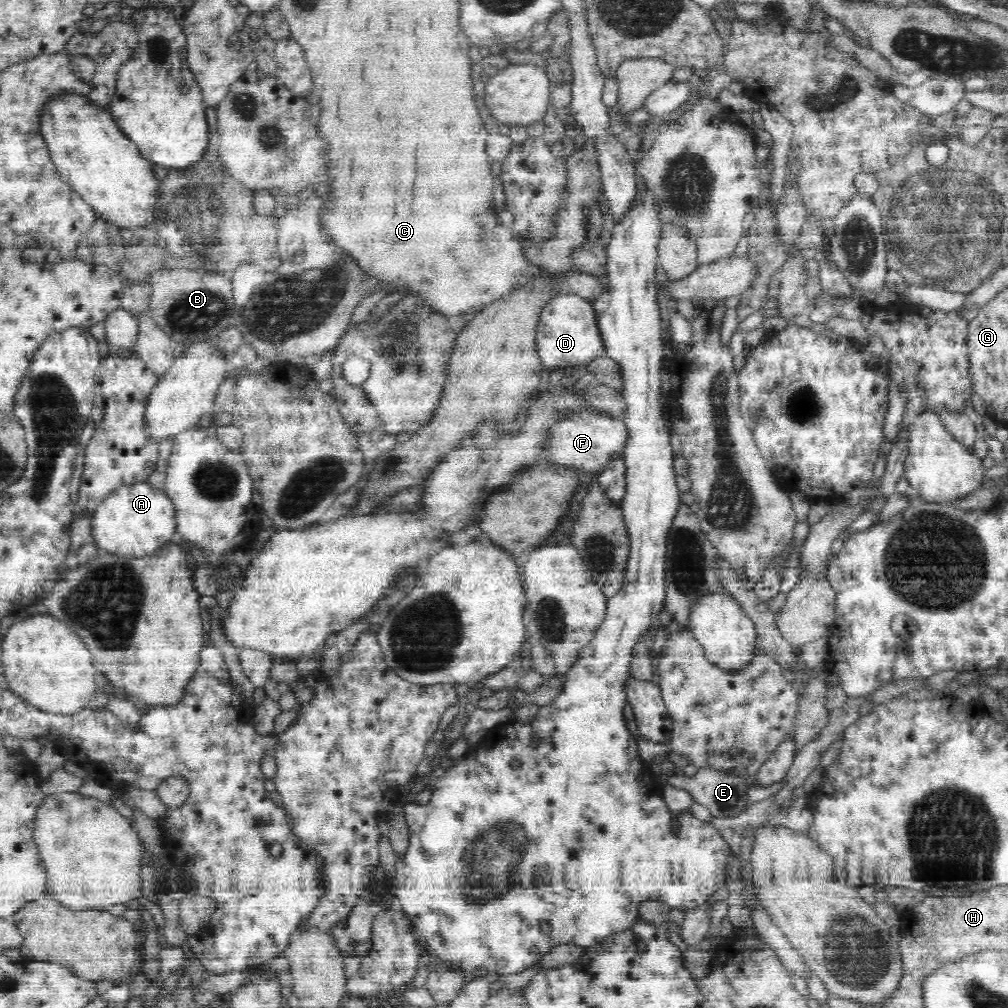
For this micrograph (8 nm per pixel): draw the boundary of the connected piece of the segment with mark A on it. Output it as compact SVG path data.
M140 480L122 484L111 492L94 513L91 527L92 540L102 551L142 558L176 540L177 514L173 500L165 489Z

